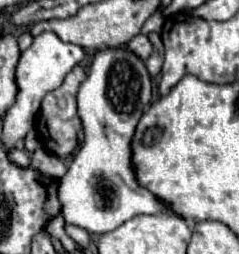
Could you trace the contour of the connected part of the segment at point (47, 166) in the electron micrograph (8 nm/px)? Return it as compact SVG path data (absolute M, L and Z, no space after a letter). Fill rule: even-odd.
M39 148L39 150L33 152L31 168L39 170L41 174L45 174L49 178L55 178L55 180L59 180L65 174L65 166L59 162L59 158L55 158L49 152L43 152L43 148Z

